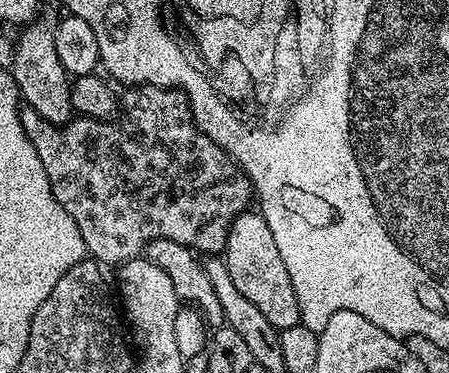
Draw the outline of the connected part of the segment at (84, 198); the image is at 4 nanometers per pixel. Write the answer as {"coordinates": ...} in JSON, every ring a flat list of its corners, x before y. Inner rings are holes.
{"coordinates":[[134,87,126,92,119,103,121,123,74,117,67,123,50,125,46,119,38,118,36,120,38,129,46,131,45,135,37,136,34,133,35,129,32,127,32,123,23,122,23,133,30,135,28,142,35,145,34,152,39,153,39,161,41,167,47,171,49,189,55,193,55,201,61,203,63,209,67,209,67,213,71,213,71,221,75,221,75,225,79,225,79,235,83,237,86,252,102,265,108,265,108,263,120,265,126,263,128,259,136,259,144,252,145,246,156,239,175,241,205,257,220,256,224,252,227,233,231,229,235,217,250,210,251,204,254,202,253,186,250,185,249,178,241,172,240,167,234,163,227,152,221,149,215,141,211,141,211,137,207,137,203,131,198,129,197,122,193,120,193,111,189,108,189,99,185,96,185,92,171,87]]}

